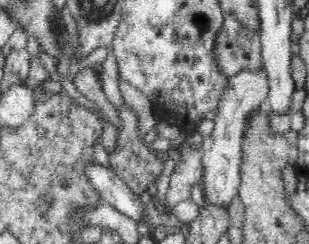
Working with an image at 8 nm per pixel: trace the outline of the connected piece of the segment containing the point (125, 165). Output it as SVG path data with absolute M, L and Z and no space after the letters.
M124 104L118 108L118 112L122 126L118 130L118 144L110 154L110 166L134 194L142 194L160 178L164 162L138 136L136 114L130 110L130 106Z

